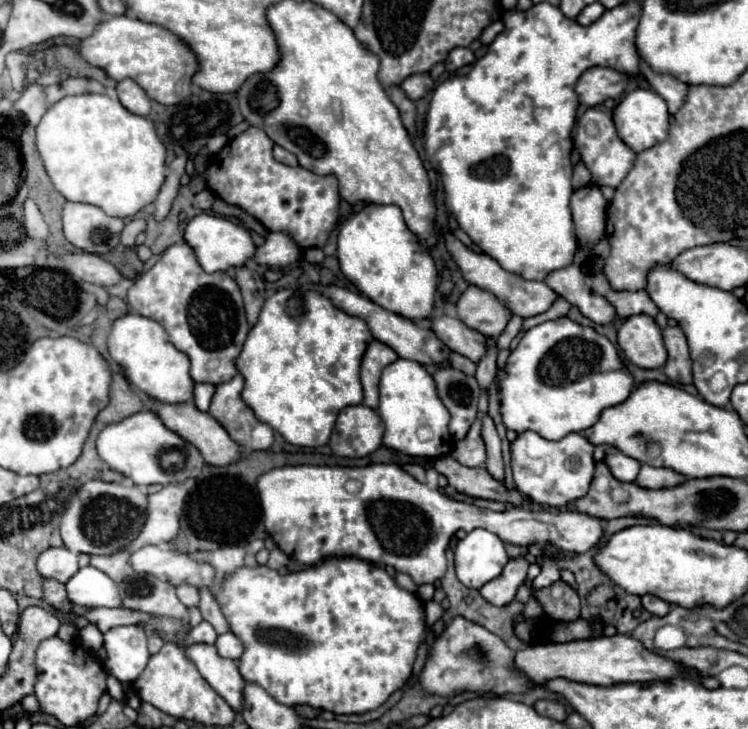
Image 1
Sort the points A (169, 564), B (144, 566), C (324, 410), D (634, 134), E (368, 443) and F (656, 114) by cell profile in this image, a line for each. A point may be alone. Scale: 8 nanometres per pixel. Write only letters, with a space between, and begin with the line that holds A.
A B
C
D F
E

